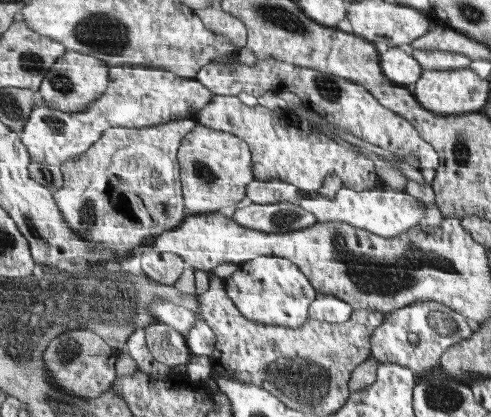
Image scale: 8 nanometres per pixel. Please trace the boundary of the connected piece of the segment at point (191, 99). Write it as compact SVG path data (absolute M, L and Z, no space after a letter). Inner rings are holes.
M147 66L112 67L107 91L84 111L55 109L37 91L37 106L31 110L31 118L20 134L21 142L31 156L31 164L47 162L62 166L65 162L85 154L108 129L143 129L179 119L197 120L201 110L215 96L199 79L181 78L175 72Z

